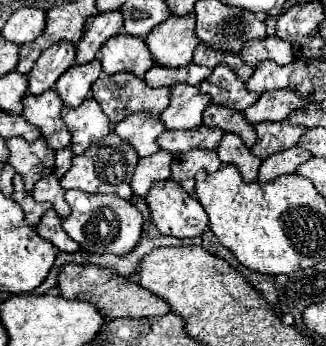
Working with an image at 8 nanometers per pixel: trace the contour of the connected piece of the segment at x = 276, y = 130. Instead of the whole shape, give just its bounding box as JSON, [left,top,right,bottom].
[252,120,306,158]

